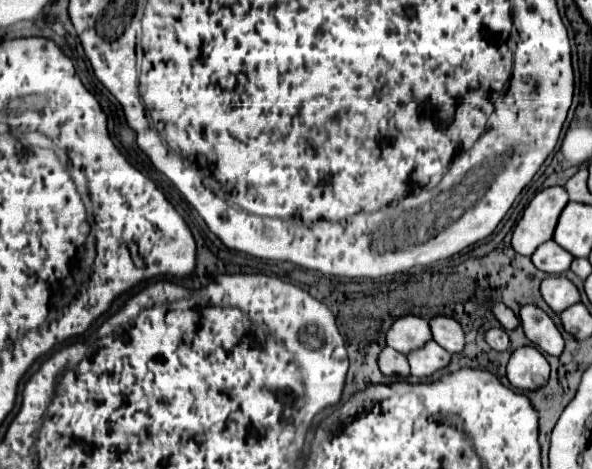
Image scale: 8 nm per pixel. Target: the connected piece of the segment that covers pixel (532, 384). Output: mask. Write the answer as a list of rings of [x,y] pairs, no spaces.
[[[521,346],[509,358],[507,378],[515,388],[537,390],[547,384],[549,362],[535,346]]]

